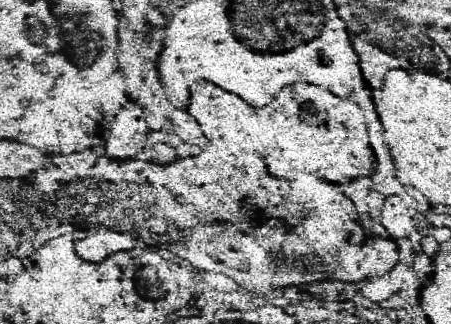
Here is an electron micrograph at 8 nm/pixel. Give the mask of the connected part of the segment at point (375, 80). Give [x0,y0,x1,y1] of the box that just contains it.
[350,35,400,89]

